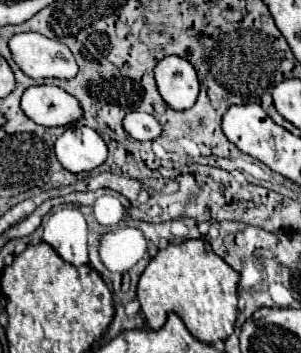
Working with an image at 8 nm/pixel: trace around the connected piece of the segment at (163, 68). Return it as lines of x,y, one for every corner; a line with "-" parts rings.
165,57
155,65
155,81
163,101
177,111
193,107
199,81
193,65
181,57

